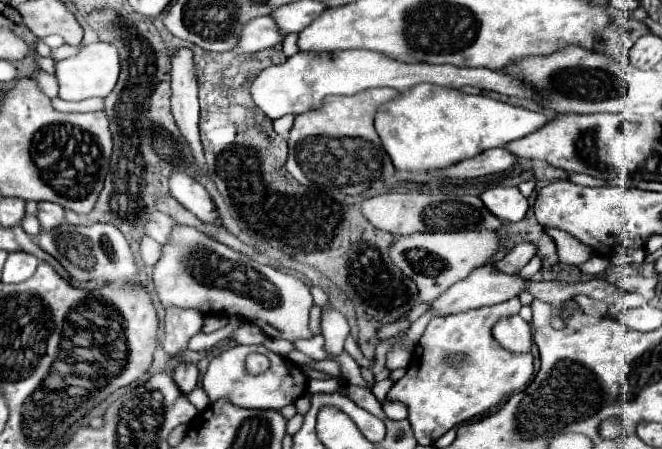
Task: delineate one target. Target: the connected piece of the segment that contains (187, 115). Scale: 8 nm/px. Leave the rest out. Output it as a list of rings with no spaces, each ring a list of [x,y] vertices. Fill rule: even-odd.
[[[178,48],[172,56],[172,112],[184,140],[204,168],[202,144],[198,136],[198,80],[190,48]]]

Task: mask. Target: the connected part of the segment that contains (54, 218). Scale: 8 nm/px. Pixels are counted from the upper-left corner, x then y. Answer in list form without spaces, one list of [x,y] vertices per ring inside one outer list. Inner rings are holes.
[[[40,202],[38,208],[40,208],[38,220],[40,220],[40,224],[42,224],[44,230],[54,230],[54,228],[58,228],[58,226],[64,224],[66,212],[64,212],[62,206],[52,204],[52,202]]]

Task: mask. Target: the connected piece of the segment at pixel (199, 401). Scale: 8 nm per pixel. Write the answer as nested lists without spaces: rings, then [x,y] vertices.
[[[196,388],[190,396],[188,396],[188,400],[196,406],[196,410],[198,412],[202,412],[202,410],[206,410],[208,408],[208,402],[206,402],[206,394],[202,392],[202,388]]]

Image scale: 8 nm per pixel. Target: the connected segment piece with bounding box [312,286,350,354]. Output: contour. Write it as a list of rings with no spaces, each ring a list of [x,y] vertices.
[[[312,286],[312,296],[314,296],[314,304],[320,306],[322,310],[322,336],[326,338],[326,350],[330,354],[338,354],[342,352],[346,336],[350,334],[350,326],[346,318],[330,306],[328,296],[324,294],[322,288]]]

